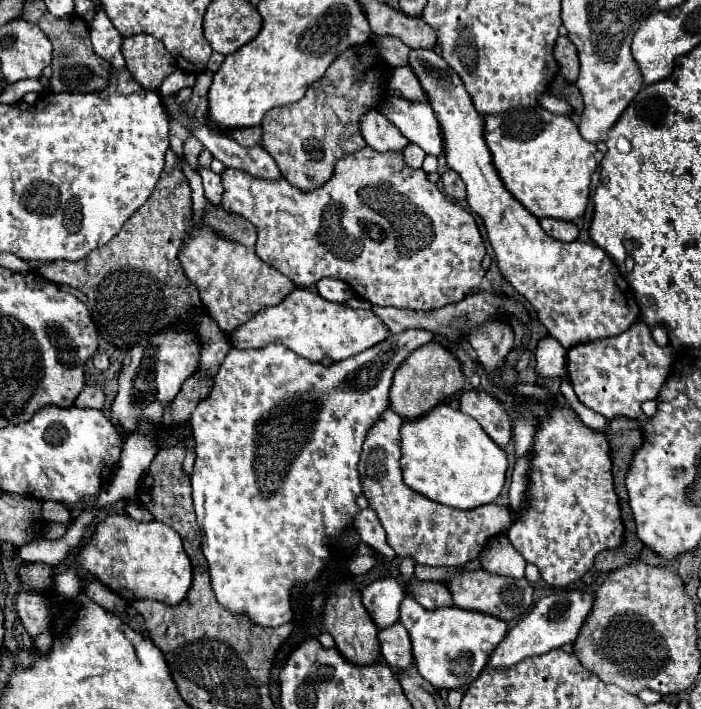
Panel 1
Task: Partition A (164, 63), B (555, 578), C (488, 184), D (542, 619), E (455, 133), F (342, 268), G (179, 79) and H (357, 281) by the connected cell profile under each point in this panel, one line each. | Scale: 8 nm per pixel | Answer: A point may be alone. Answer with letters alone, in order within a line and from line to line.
A
B
C E
D
F H
G

